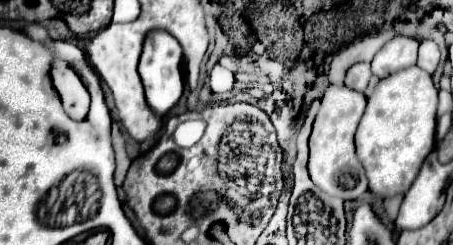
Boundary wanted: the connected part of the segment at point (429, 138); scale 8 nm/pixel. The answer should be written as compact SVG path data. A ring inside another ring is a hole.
M413 65L381 79L367 99L367 109L357 127L355 145L363 165L369 191L383 199L405 195L417 179L423 161L435 149L437 131L437 89L427 71Z

